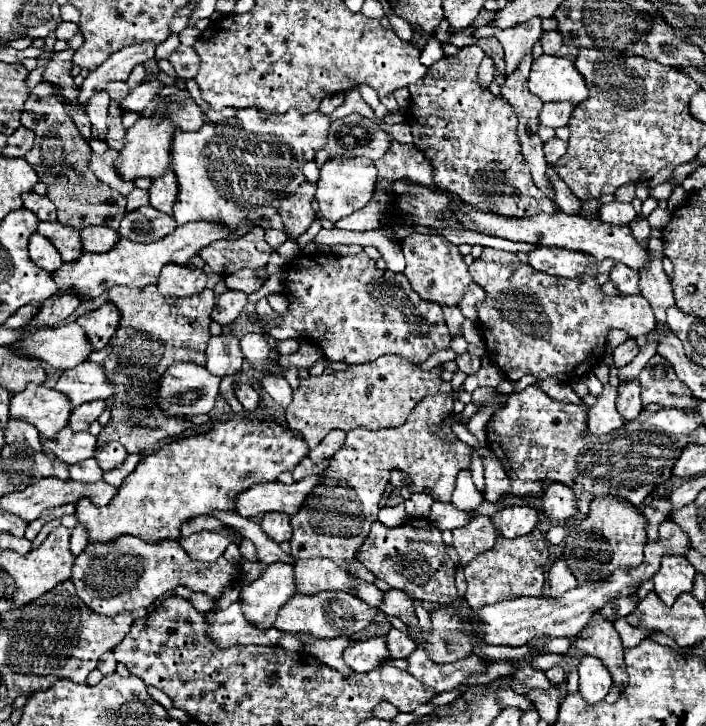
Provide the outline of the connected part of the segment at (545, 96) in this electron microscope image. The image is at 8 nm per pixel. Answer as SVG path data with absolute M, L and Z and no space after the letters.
M539 56L533 60L529 74L529 90L543 102L585 102L587 86L583 74L571 60L561 56Z

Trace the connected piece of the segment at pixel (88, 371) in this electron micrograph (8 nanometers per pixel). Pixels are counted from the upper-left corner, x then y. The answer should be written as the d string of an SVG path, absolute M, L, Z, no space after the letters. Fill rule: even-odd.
M81 362L79 366L61 372L55 388L69 398L73 408L81 406L83 402L113 396L113 386L107 382L103 368L93 362Z

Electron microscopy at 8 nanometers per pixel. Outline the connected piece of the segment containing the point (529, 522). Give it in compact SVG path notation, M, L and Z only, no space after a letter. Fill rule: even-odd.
M507 506L495 512L491 518L505 538L517 538L529 534L537 526L539 512L531 506Z

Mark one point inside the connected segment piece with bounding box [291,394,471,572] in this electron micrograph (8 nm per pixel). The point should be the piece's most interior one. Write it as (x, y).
(335, 519)

